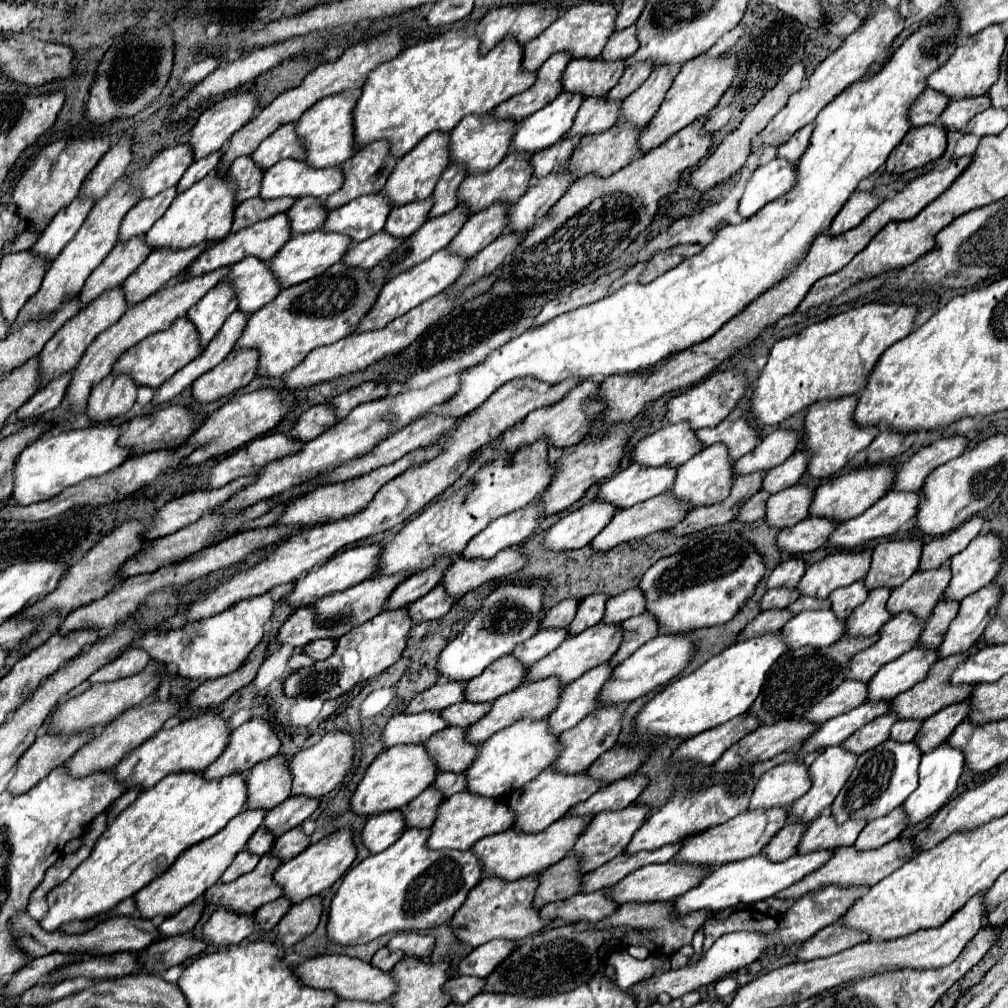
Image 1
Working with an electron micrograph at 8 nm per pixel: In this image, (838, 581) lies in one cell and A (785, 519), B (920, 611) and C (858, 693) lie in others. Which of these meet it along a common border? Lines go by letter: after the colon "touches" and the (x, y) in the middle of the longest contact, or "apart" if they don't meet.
A: apart
B: apart
C: apart

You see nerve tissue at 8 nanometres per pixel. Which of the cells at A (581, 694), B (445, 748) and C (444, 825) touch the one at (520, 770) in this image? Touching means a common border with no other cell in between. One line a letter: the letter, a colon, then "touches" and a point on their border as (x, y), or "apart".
A: touches (549, 729)
B: touches (472, 759)
C: touches (482, 796)

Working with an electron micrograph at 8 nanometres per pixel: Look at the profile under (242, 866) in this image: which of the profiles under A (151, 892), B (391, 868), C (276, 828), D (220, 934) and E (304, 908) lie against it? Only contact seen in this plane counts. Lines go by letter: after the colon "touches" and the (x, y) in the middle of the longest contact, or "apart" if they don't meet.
A: touches (229, 863)
B: apart
C: apart
D: apart
E: apart

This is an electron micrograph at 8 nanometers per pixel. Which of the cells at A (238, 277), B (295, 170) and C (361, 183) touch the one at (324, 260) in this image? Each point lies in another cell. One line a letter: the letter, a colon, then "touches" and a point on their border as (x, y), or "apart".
A: touches (273, 275)
B: apart
C: apart

